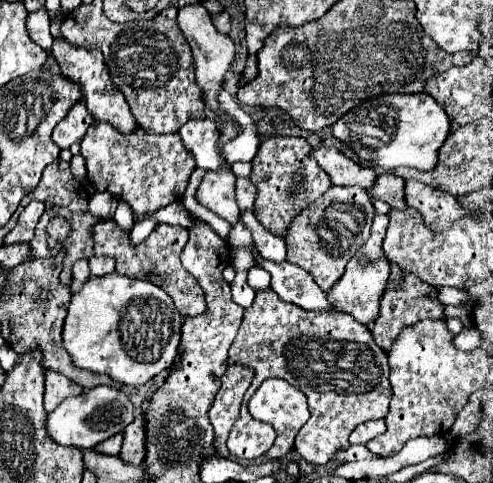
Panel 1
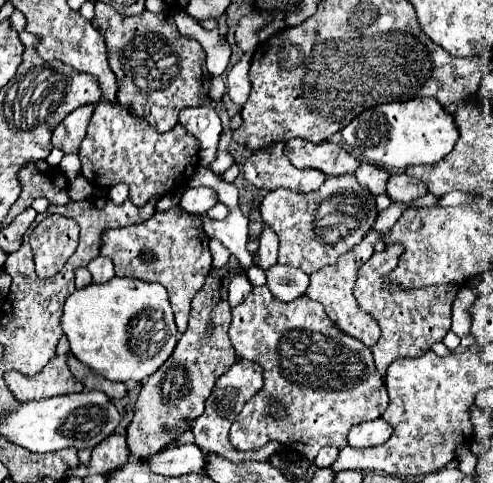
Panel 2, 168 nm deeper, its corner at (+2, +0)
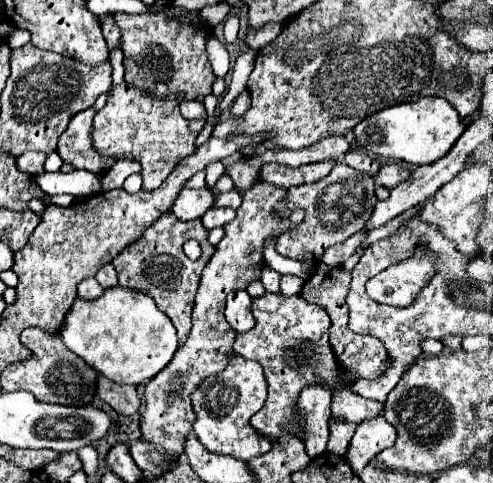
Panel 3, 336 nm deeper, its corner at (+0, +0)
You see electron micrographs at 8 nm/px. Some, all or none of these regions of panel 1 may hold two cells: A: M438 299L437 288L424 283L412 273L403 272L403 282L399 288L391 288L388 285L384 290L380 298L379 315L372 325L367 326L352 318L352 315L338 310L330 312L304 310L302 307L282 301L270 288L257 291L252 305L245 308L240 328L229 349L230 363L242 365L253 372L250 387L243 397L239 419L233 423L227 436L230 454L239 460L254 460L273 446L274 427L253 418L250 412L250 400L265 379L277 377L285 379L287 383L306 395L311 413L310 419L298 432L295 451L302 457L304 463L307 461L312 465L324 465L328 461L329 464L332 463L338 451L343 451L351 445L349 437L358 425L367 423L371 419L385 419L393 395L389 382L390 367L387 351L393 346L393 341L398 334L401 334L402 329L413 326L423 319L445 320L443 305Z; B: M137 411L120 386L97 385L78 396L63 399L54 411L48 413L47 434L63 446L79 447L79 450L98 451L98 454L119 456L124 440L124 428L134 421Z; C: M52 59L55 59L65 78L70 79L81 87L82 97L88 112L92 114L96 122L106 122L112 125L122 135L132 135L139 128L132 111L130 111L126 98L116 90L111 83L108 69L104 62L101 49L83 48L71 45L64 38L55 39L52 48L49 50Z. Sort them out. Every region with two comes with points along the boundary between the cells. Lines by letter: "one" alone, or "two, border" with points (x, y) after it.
A: two, border (370, 326), (373, 340), (386, 352)
B: two, border (122, 432), (117, 432), (105, 438), (93, 448)
C: one

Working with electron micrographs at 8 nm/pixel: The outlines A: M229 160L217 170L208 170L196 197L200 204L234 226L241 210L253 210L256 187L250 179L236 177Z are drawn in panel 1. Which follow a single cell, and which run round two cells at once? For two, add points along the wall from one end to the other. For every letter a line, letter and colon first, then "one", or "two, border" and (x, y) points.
A: two, border (237, 177), (234, 200), (241, 209)

